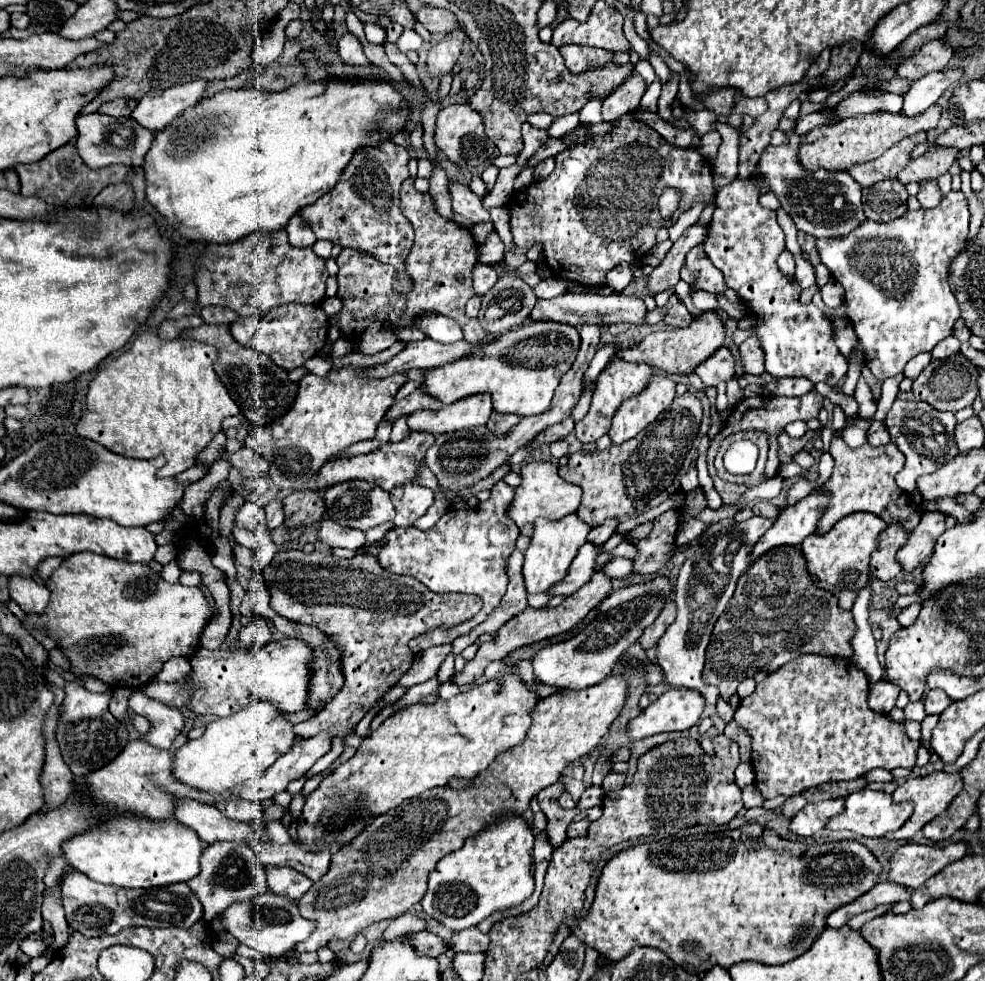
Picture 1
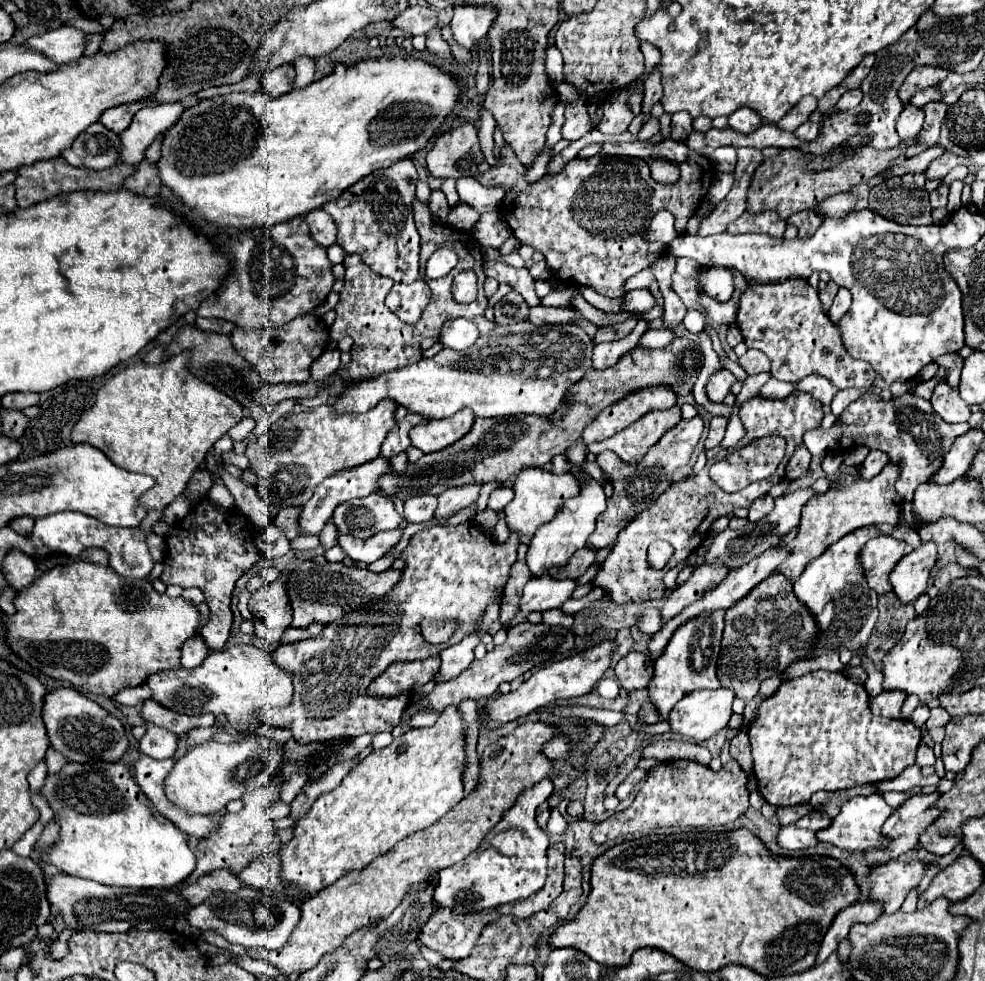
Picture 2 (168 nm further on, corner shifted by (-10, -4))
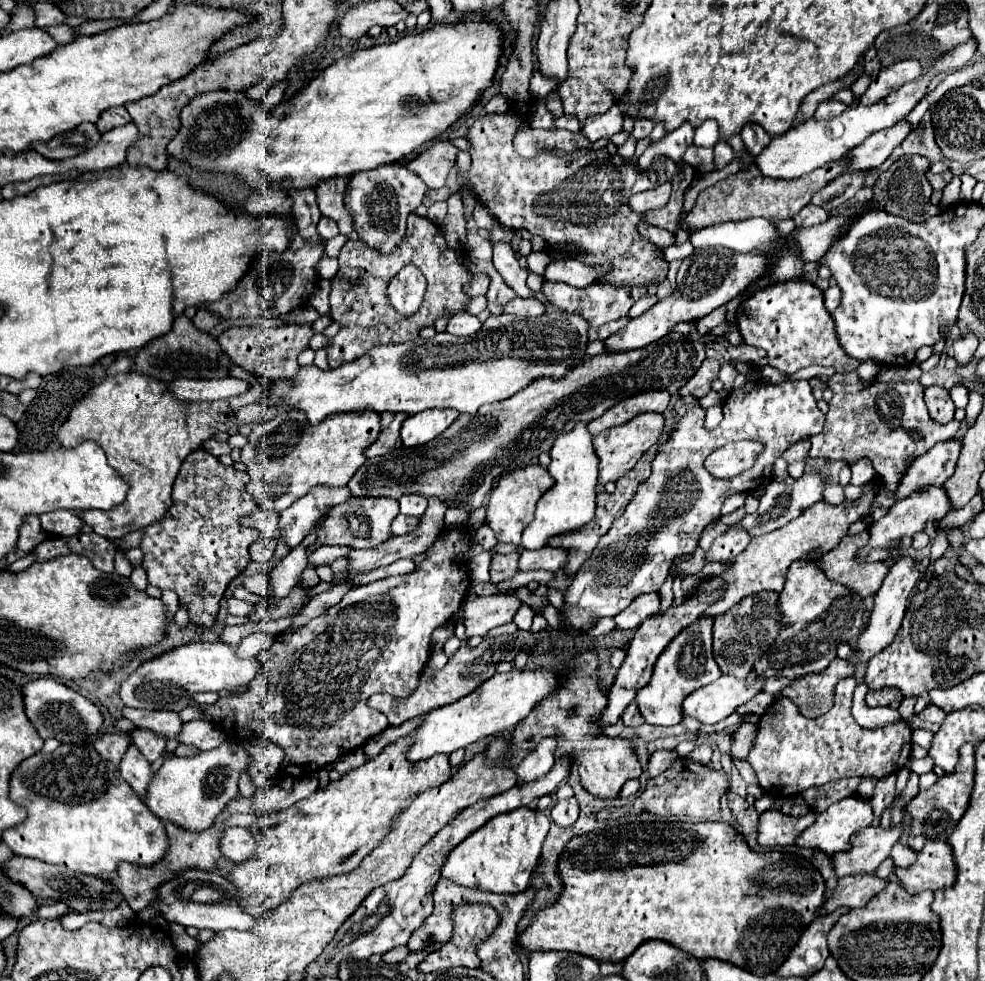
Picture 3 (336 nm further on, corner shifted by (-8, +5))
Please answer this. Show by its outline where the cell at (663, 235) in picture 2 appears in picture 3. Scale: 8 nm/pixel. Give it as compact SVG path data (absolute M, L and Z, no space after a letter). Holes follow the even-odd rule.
M642 220L639 225L638 231L642 238L649 240L652 244L656 244L656 246L658 246L658 248L662 248L662 250L664 250L666 246L674 244L674 240L676 240L672 232L664 230L664 228L650 226L644 220Z

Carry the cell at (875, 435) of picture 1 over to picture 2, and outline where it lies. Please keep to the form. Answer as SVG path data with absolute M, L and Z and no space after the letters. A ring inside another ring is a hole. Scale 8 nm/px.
M870 451L870 455L862 463L864 465L862 477L874 477L886 463L888 463L888 455L884 455L884 451Z

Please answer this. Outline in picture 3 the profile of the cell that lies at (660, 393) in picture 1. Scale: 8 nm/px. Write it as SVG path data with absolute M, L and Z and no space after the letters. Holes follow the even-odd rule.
M638 414L634 420L622 424L622 426L614 426L610 430L604 430L602 434L594 436L594 446L598 450L600 456L600 476L598 482L606 484L606 482L616 482L618 478L622 478L626 472L630 472L634 468L634 464L640 460L640 456L658 442L660 434L664 428L664 416L662 414Z

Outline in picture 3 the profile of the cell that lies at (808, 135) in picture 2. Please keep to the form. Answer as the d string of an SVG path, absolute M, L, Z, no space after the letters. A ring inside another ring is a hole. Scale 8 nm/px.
M826 100L826 102L822 102L822 106L818 106L818 110L816 110L816 114L814 114L814 118L832 118L832 116L836 116L836 114L842 114L844 110L846 110L848 106L846 104L842 104L842 102L838 102L838 100Z

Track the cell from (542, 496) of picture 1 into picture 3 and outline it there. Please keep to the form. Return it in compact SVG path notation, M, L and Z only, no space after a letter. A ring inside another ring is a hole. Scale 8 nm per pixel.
M540 464L536 466L524 466L518 470L512 470L510 474L502 476L496 484L496 488L490 494L488 506L486 506L486 522L488 526L494 530L496 538L500 542L510 542L514 546L520 544L520 536L522 530L530 524L530 520L534 518L534 510L536 510L536 502L538 498L552 486L552 476L548 474L548 470Z

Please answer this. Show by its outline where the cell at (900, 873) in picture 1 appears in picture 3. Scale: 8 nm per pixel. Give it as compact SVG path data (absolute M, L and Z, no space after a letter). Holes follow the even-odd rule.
M874 874L838 878L838 888L832 896L832 904L846 908L862 908L870 902L872 896L884 890L886 884L888 880L880 880Z

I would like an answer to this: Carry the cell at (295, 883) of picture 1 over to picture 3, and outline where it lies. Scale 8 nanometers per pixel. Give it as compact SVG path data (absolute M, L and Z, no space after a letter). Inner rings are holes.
M226 828L222 834L222 842L218 844L222 850L222 856L226 856L232 862L244 862L250 858L250 854L254 854L256 850L256 842L248 828Z

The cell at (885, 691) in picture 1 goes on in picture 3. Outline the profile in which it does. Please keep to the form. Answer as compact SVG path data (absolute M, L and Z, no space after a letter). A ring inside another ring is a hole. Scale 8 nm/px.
M882 688L882 690L870 690L866 694L866 704L868 706L888 706L894 700L902 700L902 692L898 688Z

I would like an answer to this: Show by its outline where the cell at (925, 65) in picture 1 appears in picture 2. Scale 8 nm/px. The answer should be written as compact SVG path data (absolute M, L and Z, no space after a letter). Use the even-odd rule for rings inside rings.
M914 67L914 71L906 77L906 81L902 83L898 95L904 103L908 103L908 99L920 91L920 89L926 89L926 87L934 87L938 85L942 79L946 79L950 75L948 69L942 69L942 67Z

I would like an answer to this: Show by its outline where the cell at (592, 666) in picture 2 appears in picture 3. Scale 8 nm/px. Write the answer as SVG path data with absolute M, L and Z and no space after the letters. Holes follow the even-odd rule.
M538 668L532 672L510 670L506 674L494 674L478 690L474 690L474 694L468 694L466 698L454 704L430 710L424 716L422 724L410 732L412 746L406 758L410 762L422 762L426 758L432 758L434 754L452 754L454 750L466 748L468 744L478 742L482 738L508 734L522 718L526 718L534 704L552 694L556 686L558 674L552 668Z

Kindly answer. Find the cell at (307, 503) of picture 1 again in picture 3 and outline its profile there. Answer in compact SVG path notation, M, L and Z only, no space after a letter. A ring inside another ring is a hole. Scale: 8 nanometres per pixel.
M254 510L242 518L242 526L256 528L262 538L274 538L278 536L278 514L270 510Z

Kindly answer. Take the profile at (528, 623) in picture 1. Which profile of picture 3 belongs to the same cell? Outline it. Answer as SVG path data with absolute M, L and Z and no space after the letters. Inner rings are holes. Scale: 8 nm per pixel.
M518 630L512 638L512 642L498 642L498 638L484 638L476 648L470 648L468 644L462 644L454 656L448 660L448 664L442 668L442 670L430 670L430 668L424 668L422 672L422 678L420 678L420 684L418 688L406 698L394 698L394 696L388 696L388 694L374 694L368 698L368 706L376 708L376 710L382 710L382 714L386 714L390 726L400 726L404 724L406 720L414 718L414 716L422 716L426 714L428 710L434 710L434 708L440 708L440 706L446 706L446 704L452 704L464 696L468 696L470 692L474 692L482 682L486 682L488 678L492 678L496 674L496 666L500 662L514 662L514 656L518 654L520 646L522 644L532 644L534 640L542 638L542 642L534 648L534 652L546 652L548 648L548 640L546 640L546 632L540 632L540 634L532 634L532 632L524 632L524 630Z

